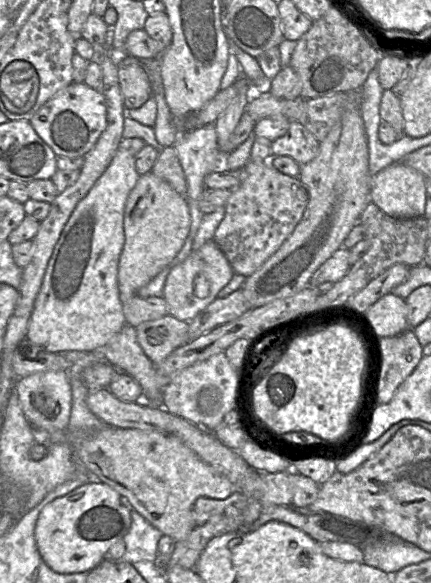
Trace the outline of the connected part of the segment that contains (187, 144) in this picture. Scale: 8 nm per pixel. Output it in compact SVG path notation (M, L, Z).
M207 124L198 129L187 131L186 133L180 133L173 147L175 148L177 152L179 162L181 164L181 167L183 169L186 182L187 182L186 202L188 204L190 217L191 217L190 231L188 233L188 236L185 240L185 243L182 249L175 256L175 258L158 275L156 275L147 285L139 289L137 296L142 298L162 296L164 285L170 271L176 265L182 263L191 253L192 244L194 242L194 239L197 235L199 226L204 216L204 214L199 209L199 200L201 199L203 193L206 191L206 188L204 186L204 178L206 175L208 175L211 172L223 171L220 169L220 166L226 163L226 159L229 155L220 151L218 147L217 134L216 134L214 124Z

